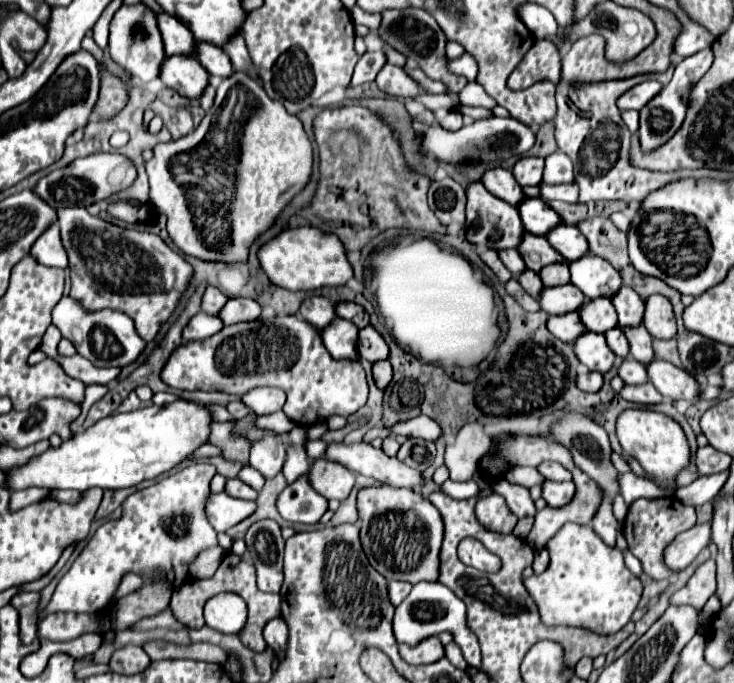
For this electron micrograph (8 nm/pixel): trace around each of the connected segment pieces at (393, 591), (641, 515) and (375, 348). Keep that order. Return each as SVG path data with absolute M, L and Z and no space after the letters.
M390 580L388 582L388 598L390 598L392 606L398 606L410 594L410 588L412 588L412 584L408 584L408 582Z
M640 498L628 508L626 522L624 522L624 536L630 552L640 560L644 574L648 574L654 580L668 580L674 572L670 572L664 566L662 560L664 546L668 546L668 542L672 542L680 532L690 530L694 524L696 524L694 508L682 504L676 498L658 498L658 500Z
M372 326L358 330L356 350L358 350L358 356L366 358L368 362L376 362L378 358L388 358L388 352L390 352L384 338Z

